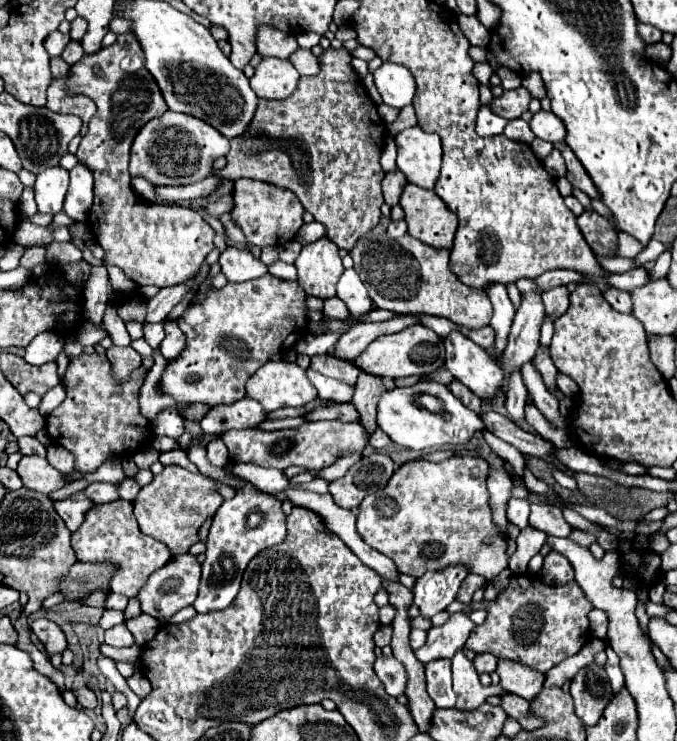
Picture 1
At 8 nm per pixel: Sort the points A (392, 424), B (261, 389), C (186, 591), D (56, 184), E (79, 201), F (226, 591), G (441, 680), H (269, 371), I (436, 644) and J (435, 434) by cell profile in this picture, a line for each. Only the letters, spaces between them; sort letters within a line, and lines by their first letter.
A J
B H
C
D
E
F
G
I

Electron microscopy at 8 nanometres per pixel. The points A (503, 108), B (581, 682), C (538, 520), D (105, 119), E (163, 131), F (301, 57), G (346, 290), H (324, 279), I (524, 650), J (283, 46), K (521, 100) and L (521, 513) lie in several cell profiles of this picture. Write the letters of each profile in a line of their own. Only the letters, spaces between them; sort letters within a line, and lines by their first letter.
A K
B
C
D
E
F
G
H
I
J
L

